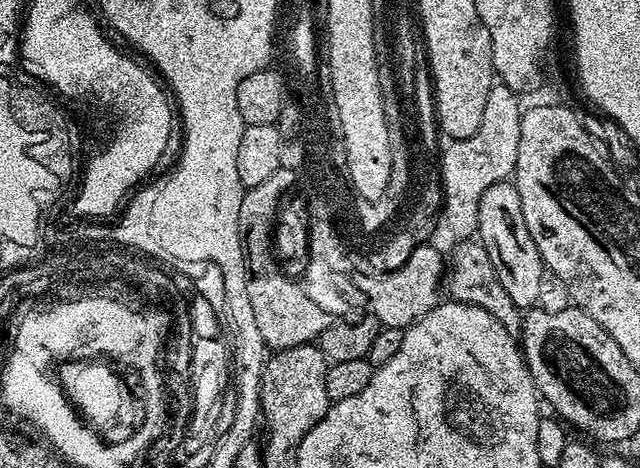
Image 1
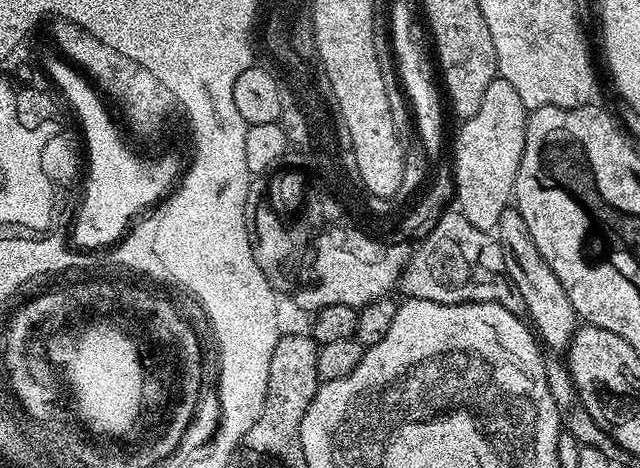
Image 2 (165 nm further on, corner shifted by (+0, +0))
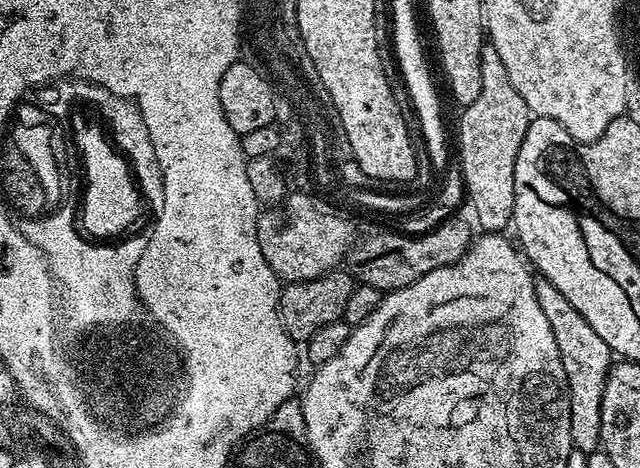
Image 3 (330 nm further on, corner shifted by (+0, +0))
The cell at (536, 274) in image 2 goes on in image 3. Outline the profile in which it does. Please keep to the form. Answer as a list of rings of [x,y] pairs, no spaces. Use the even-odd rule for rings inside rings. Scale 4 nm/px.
[[[536,280],[538,306],[554,330],[554,342],[558,342],[558,354],[562,354],[562,370],[566,370],[568,397],[570,398],[570,438],[573,448],[583,452],[595,452],[600,448],[602,430],[602,394],[606,390],[608,371],[612,369],[614,354],[598,333],[591,328],[590,322],[566,302],[566,298],[549,280]]]

